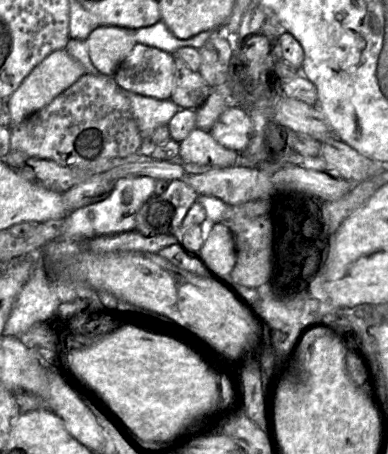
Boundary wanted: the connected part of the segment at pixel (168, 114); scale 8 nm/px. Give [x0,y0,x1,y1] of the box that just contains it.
[125,91,185,147]

